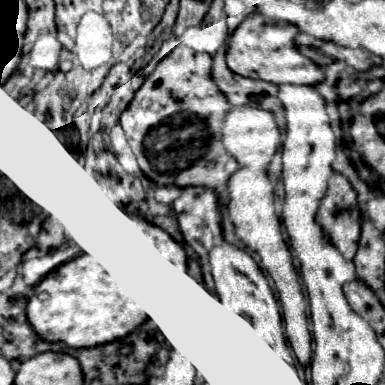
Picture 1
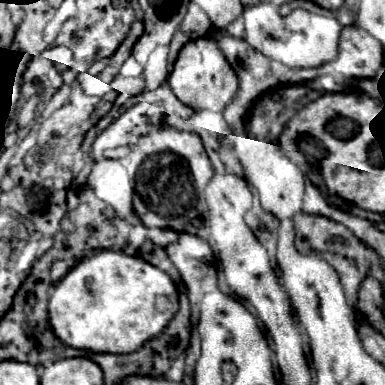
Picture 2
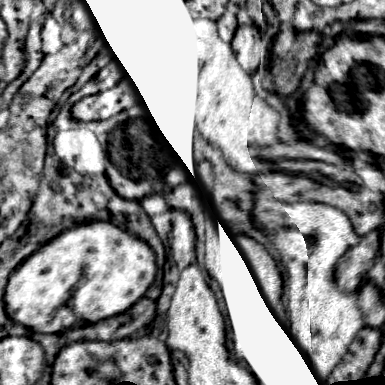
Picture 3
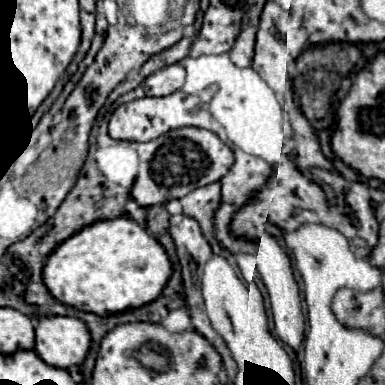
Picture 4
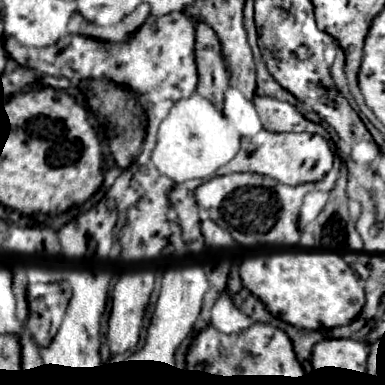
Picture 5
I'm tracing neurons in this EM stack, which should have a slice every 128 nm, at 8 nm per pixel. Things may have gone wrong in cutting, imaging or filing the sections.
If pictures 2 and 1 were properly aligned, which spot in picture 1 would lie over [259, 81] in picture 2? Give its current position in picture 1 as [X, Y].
[329, 66]

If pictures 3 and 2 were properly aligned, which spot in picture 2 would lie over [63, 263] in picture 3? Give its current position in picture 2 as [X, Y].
[89, 287]

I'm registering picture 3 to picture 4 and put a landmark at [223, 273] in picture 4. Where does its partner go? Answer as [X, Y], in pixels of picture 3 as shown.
[194, 285]

